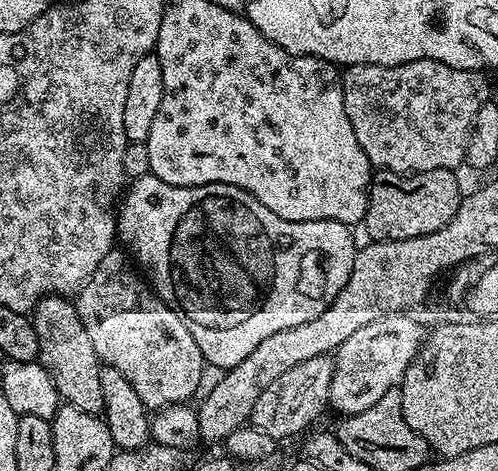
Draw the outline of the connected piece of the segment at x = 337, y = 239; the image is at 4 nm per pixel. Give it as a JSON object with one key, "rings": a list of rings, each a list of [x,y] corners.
{"rings":[[[152,173],[126,187],[115,215],[115,232],[122,249],[145,275],[151,289],[181,316],[181,324],[189,328],[189,336],[201,348],[204,363],[224,372],[241,364],[257,344],[275,332],[317,320],[337,300],[337,292],[345,288],[349,272],[353,272],[357,253],[351,230],[348,223],[333,220],[281,220],[277,212],[269,212],[265,204],[236,186],[174,186]]]}

